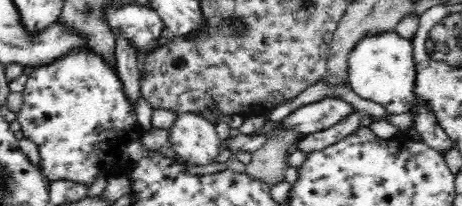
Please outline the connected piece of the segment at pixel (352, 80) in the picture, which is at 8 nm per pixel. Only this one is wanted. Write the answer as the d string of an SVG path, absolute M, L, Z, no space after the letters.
M395 31L362 35L349 52L347 67L349 87L359 97L381 103L388 115L408 113L417 101L412 90L416 74L412 43Z

